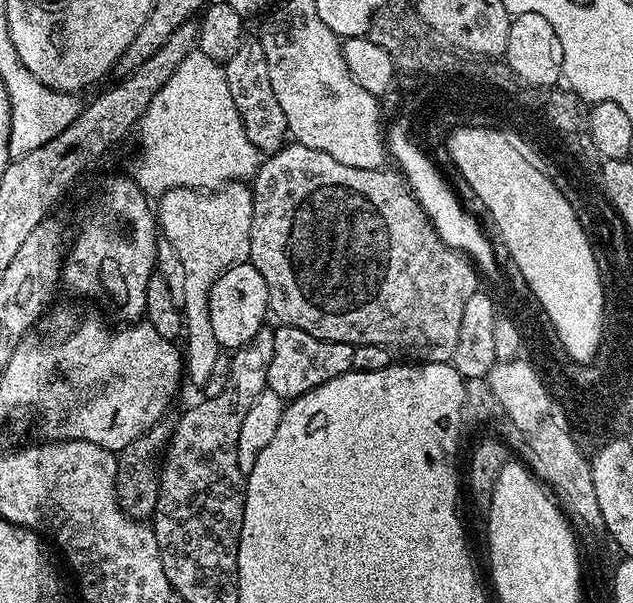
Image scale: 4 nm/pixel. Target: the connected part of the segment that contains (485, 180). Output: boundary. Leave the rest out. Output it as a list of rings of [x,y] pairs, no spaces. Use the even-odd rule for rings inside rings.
[[[457,127],[448,137],[448,153],[452,156],[452,161],[456,164],[456,169],[460,172],[460,177],[466,184],[472,188],[471,192],[475,195],[482,195],[488,201],[491,211],[496,213],[496,226],[504,229],[504,238],[506,244],[512,245],[512,253],[517,261],[520,261],[520,269],[528,272],[528,281],[534,288],[536,293],[542,294],[544,306],[552,313],[552,321],[560,328],[560,337],[562,338],[562,347],[564,348],[567,360],[573,362],[576,357],[592,357],[592,349],[596,349],[596,337],[600,337],[600,288],[604,284],[600,281],[600,272],[598,271],[598,263],[594,259],[594,251],[590,247],[588,237],[584,234],[582,223],[574,213],[574,209],[570,207],[570,203],[566,201],[566,196],[557,193],[556,189],[551,185],[538,179],[535,171],[530,171],[528,165],[522,164],[519,154],[522,151],[521,146],[511,141],[507,132],[498,129],[483,129],[482,127]]]

